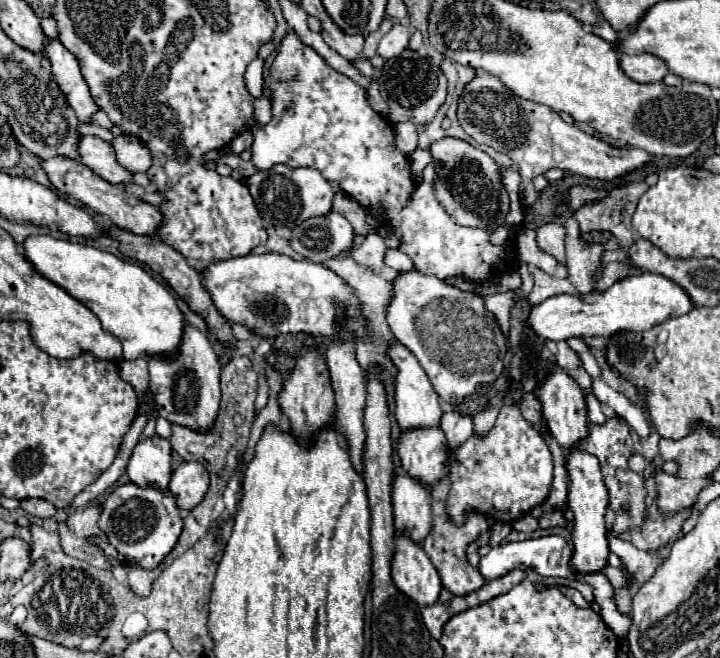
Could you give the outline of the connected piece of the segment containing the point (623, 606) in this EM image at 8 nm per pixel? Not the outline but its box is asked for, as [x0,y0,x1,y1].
[614,586,632,614]

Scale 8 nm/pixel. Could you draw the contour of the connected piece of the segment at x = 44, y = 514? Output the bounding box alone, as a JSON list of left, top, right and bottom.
[20,498,58,518]

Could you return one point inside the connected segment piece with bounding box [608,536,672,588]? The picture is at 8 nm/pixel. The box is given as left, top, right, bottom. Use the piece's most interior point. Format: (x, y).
(641, 564)

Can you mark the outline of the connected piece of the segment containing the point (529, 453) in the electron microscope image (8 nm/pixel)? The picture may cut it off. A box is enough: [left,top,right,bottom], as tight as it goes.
[446,404,552,524]

